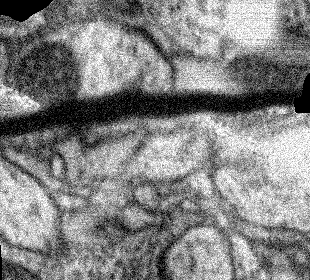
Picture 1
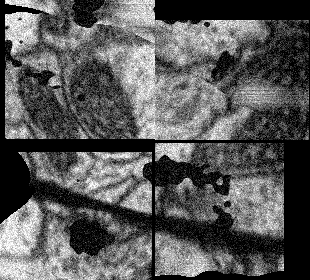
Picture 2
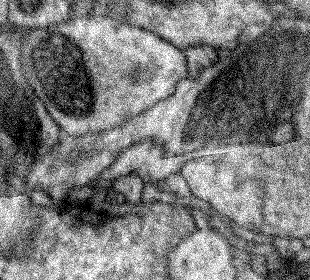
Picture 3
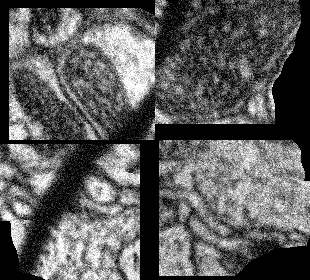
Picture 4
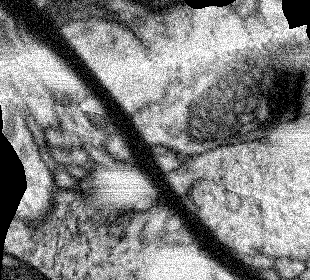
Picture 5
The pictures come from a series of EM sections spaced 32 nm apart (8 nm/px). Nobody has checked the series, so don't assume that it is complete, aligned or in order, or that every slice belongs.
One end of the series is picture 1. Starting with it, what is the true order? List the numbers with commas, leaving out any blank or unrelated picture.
1, 2, 4, 3, 5

